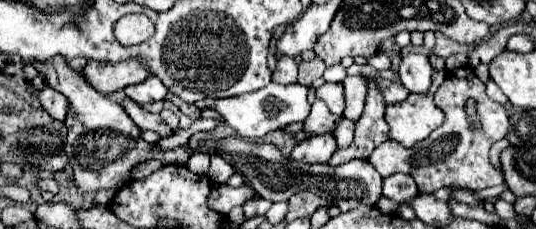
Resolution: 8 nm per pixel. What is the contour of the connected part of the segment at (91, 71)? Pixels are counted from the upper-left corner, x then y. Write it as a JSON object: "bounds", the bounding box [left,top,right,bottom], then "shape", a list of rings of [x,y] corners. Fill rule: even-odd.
{"bounds":[82,59,150,95],"shape":[[[126,59],[122,63],[100,63],[100,61],[90,61],[82,73],[86,75],[86,81],[104,95],[116,93],[128,85],[140,83],[148,79],[150,71],[146,71],[146,65],[142,59]]]}

